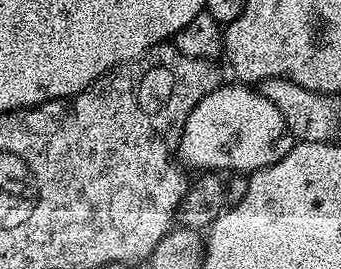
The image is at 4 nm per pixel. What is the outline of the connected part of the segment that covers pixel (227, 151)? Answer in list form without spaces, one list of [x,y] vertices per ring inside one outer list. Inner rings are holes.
[[[238,82],[233,83],[223,83],[214,88],[188,114],[182,127],[182,137],[176,142],[176,156],[183,165],[191,164],[192,167],[198,168],[194,170],[208,172],[253,174],[290,155],[292,137],[280,110],[276,110],[276,106],[272,106],[272,102],[268,102],[268,98],[264,98],[261,91],[254,89],[253,92],[250,89],[253,87],[243,86]]]

